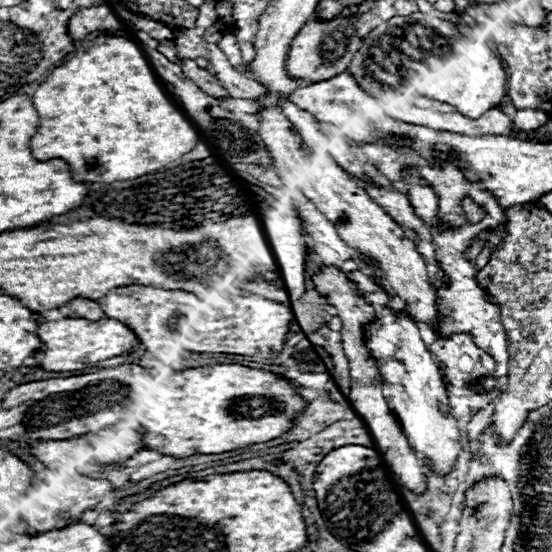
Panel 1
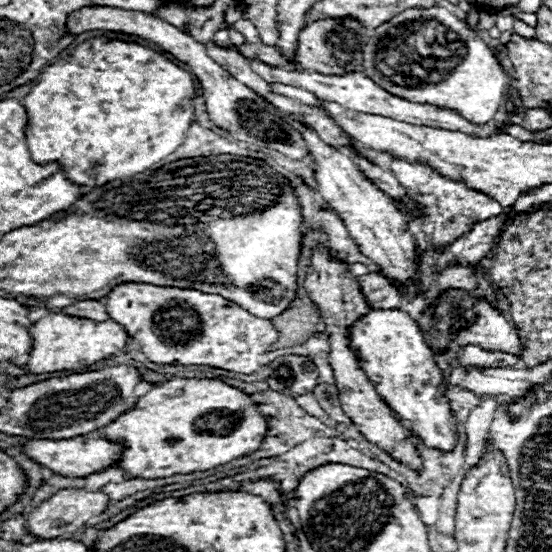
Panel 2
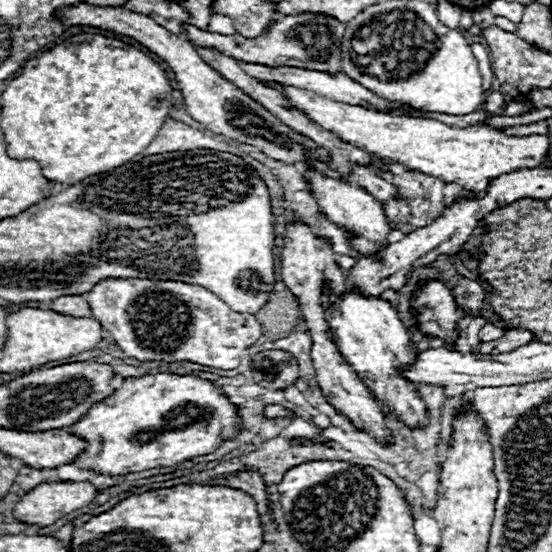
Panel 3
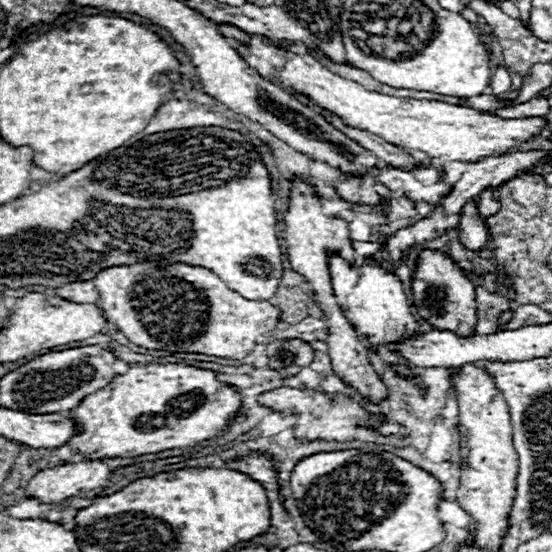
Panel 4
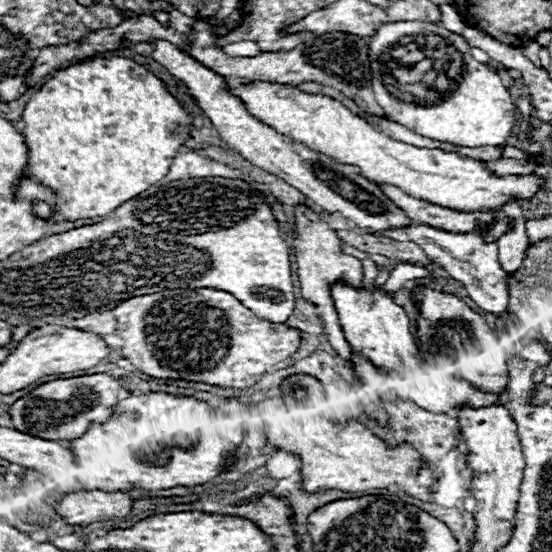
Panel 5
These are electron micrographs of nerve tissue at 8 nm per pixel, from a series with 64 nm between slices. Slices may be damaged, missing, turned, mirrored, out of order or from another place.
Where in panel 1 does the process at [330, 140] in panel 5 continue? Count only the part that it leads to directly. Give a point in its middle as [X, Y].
[516, 172]

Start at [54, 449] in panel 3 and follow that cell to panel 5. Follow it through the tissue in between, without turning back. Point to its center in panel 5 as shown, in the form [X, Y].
[45, 456]

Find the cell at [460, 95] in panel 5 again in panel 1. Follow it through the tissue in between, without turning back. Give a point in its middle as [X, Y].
[474, 79]

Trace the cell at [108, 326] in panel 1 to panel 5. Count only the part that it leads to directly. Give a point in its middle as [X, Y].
[54, 349]

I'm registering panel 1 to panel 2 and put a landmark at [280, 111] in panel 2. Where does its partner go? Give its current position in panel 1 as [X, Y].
[258, 128]

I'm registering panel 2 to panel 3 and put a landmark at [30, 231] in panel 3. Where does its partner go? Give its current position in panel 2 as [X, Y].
[50, 237]

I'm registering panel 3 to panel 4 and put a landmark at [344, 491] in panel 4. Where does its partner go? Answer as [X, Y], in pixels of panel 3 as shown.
[334, 503]

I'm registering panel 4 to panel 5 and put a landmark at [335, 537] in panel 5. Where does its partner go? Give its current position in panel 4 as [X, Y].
[320, 492]

